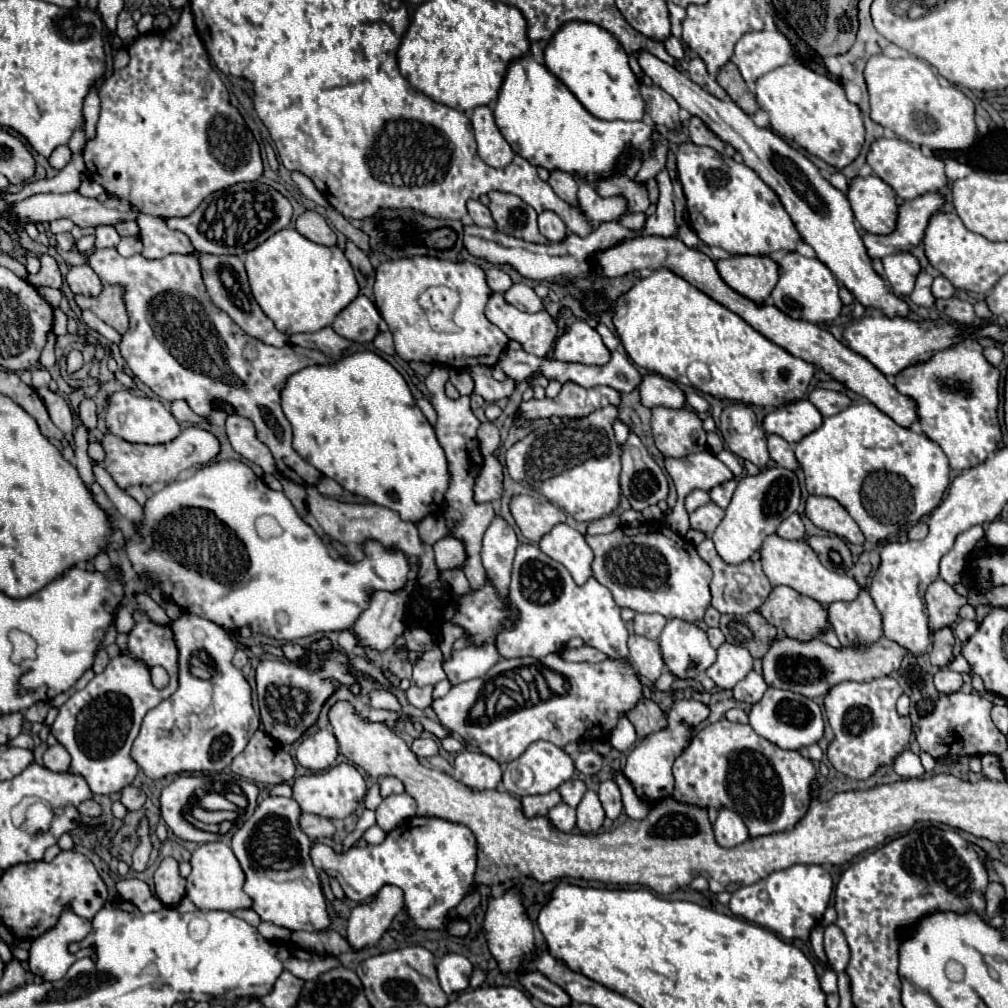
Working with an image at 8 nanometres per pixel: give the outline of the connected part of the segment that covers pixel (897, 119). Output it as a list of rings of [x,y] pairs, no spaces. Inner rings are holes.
[[[895,43],[892,44],[893,52],[887,52],[887,57],[873,55],[865,67],[865,81],[867,81],[867,89],[869,89],[869,103],[871,103],[871,119],[884,128],[883,137],[885,139],[893,139],[893,137],[903,139],[911,147],[914,147],[912,143],[925,145],[919,147],[925,157],[936,157],[933,152],[935,149],[937,151],[965,151],[965,149],[969,149],[977,139],[973,101],[957,89],[959,85],[949,83],[931,63],[921,61],[915,55],[906,53],[905,49],[897,47]],[[921,115],[925,117],[925,121],[919,121]]]

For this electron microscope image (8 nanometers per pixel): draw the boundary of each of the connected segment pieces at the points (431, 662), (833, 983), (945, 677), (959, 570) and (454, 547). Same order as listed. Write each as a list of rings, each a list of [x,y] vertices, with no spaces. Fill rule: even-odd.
[[[439,649],[423,653],[413,667],[413,683],[419,687],[425,687],[425,685],[435,685],[443,681],[445,671],[441,669],[441,661],[443,661],[443,655]]]
[[[827,967],[825,975],[821,977],[821,989],[825,993],[835,993],[837,991],[837,973],[831,967]]]
[[[941,669],[937,675],[935,675],[935,687],[939,693],[955,693],[959,691],[963,685],[963,677],[961,673],[953,671],[953,669]]]
[[[971,527],[967,531],[963,531],[953,549],[941,559],[941,567],[939,567],[939,577],[949,583],[955,585],[961,581],[967,565],[969,565],[969,553],[973,551],[973,545],[983,537],[983,531],[979,531],[979,527]]]
[[[451,537],[451,539],[441,539],[433,545],[435,551],[435,563],[439,573],[443,571],[453,571],[453,569],[463,569],[467,561],[467,551],[465,543]]]

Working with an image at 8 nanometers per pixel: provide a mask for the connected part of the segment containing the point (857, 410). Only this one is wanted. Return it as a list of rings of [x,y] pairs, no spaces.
[[[873,403],[849,405],[841,413],[823,419],[823,425],[795,443],[793,449],[797,461],[803,467],[809,495],[831,497],[839,501],[857,521],[865,539],[871,543],[879,543],[889,535],[897,535],[899,529],[915,525],[923,515],[931,513],[941,503],[943,493],[949,485],[949,463],[941,447],[911,429],[899,427]]]

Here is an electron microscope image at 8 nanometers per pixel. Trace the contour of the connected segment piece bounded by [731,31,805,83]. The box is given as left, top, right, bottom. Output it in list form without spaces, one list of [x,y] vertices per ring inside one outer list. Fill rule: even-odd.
[[[753,31],[743,35],[735,45],[731,61],[739,67],[747,83],[757,81],[761,75],[781,65],[805,65],[795,57],[787,37],[779,31]]]

